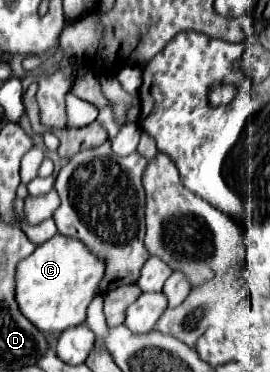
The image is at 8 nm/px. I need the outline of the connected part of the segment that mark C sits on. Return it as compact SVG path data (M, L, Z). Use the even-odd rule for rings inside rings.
M57 233L17 265L17 303L21 313L41 329L41 333L49 335L83 323L89 303L99 295L105 265L105 259L93 255L79 239Z

